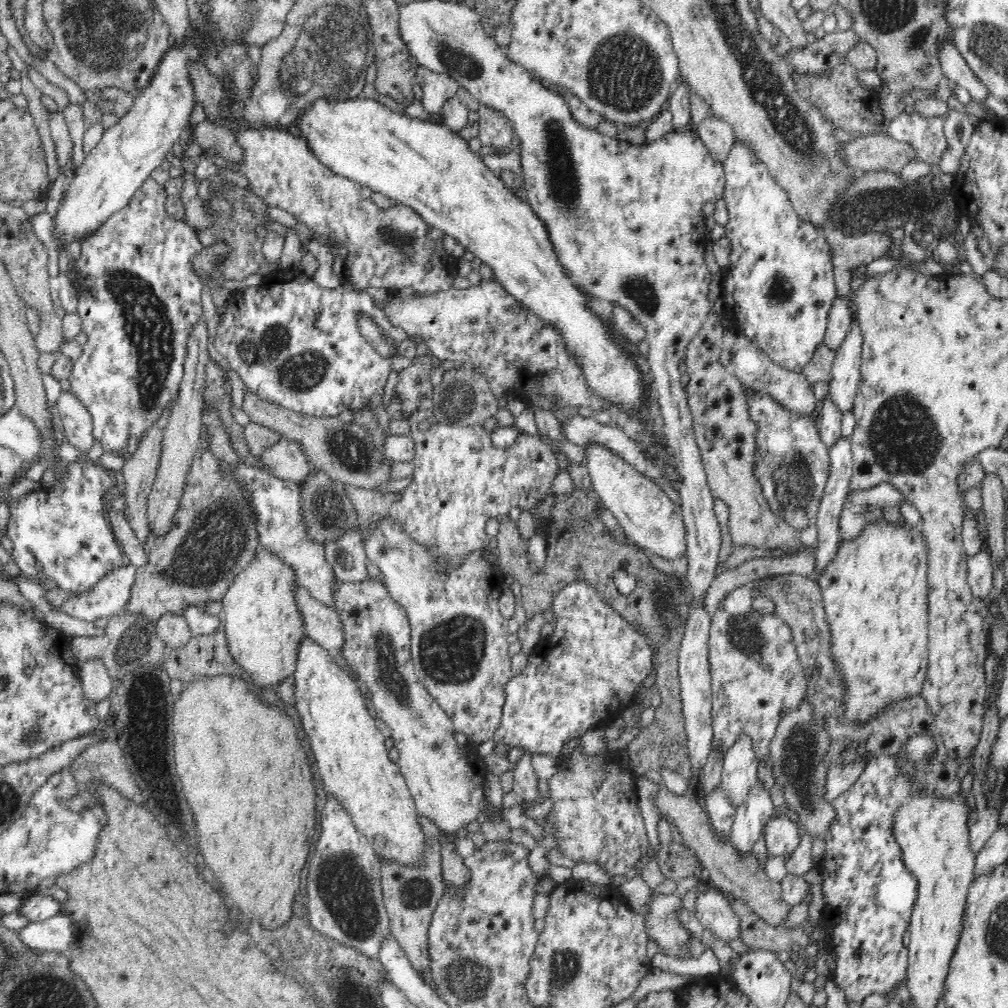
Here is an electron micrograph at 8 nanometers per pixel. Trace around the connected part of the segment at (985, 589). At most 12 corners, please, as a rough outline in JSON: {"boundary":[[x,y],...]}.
{"boundary":[[986,548],[967,558],[974,596],[987,600],[993,564]]}

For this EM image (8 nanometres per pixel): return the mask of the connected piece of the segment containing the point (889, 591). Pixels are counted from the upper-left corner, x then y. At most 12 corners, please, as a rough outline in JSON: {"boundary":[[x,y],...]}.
{"boundary":[[868,523],[814,578],[844,715],[928,668],[920,526]]}

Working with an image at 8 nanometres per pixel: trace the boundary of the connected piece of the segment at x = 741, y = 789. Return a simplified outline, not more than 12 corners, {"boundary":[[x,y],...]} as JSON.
{"boundary":[[740,736],[723,756],[720,786],[736,807],[758,782],[753,742]]}

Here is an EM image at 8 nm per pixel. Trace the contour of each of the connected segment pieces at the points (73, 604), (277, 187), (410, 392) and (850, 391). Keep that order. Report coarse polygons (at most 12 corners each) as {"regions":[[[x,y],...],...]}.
{"regions":[[[126,563],[60,609],[90,622],[127,606],[136,571]],[[238,126],[229,169],[348,253],[354,291],[452,289],[446,234],[379,208],[292,129]],[[416,356],[399,372],[395,393],[403,418],[432,398],[431,357]],[[859,322],[835,352],[829,393],[853,412],[861,381]]]}

